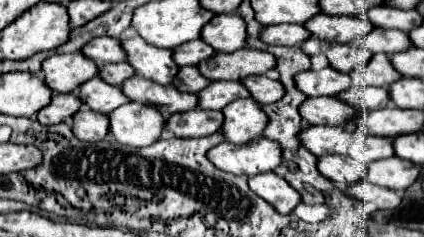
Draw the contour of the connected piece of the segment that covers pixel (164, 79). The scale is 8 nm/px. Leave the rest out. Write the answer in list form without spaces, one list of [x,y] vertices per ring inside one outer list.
[[[125,38],[121,48],[127,54],[127,62],[135,68],[135,74],[157,84],[173,84],[179,66],[171,60],[171,50],[163,50],[147,44],[143,38]]]

